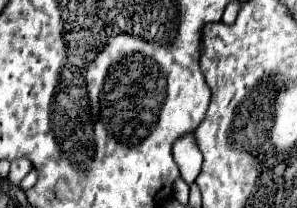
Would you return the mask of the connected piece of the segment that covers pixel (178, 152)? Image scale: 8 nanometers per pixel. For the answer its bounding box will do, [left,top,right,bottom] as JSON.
[174,133,202,185]

